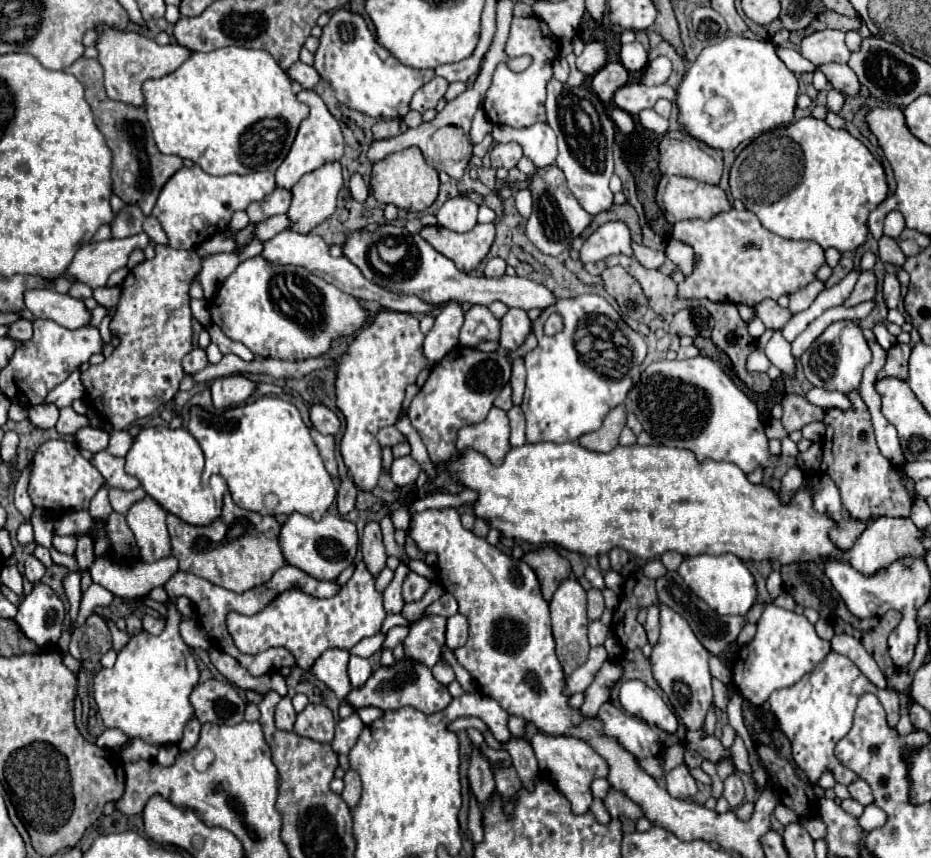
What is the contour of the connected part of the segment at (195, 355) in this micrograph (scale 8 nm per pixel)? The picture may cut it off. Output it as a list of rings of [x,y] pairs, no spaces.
[[[194,348],[192,352],[188,352],[188,354],[182,358],[182,366],[184,366],[184,372],[186,372],[186,374],[196,374],[196,372],[200,372],[206,364],[208,364],[208,360],[206,360],[206,350],[202,350],[202,348]]]

